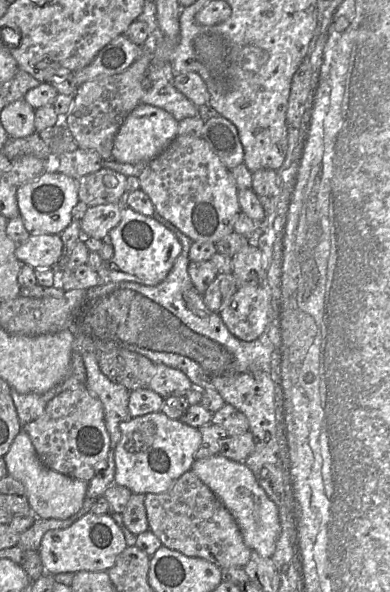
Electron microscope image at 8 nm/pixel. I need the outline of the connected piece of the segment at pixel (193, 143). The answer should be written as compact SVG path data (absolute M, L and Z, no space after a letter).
M175 137L162 153L145 165L138 180L140 190L151 200L155 213L173 224L191 241L215 244L234 232L234 223L241 212L237 196L238 189L230 171L221 163L203 138Z

